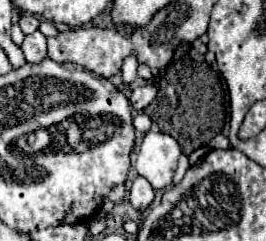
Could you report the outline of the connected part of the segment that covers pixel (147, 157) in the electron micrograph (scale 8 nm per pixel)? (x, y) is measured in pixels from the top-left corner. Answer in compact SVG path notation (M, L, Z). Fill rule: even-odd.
M147 132L137 152L135 168L139 176L147 178L155 190L167 188L173 182L179 156L181 148L173 136L163 132Z

